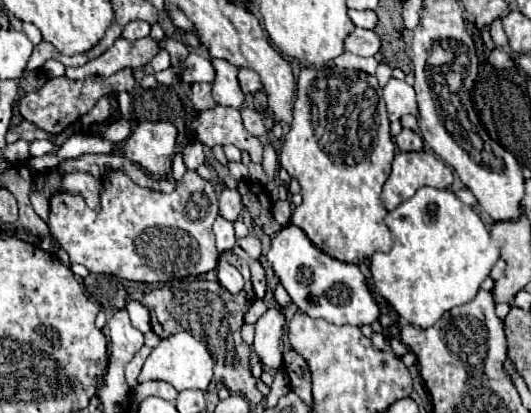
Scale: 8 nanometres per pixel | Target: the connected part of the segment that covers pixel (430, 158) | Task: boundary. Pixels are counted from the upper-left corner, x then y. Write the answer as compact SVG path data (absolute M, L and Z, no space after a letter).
M423 150L419 152L399 152L393 160L393 170L383 186L383 192L381 192L381 200L385 204L387 210L395 210L401 202L409 200L419 188L423 186L431 186L431 188L449 188L453 182L453 172L451 168L437 156L433 154L427 154Z

